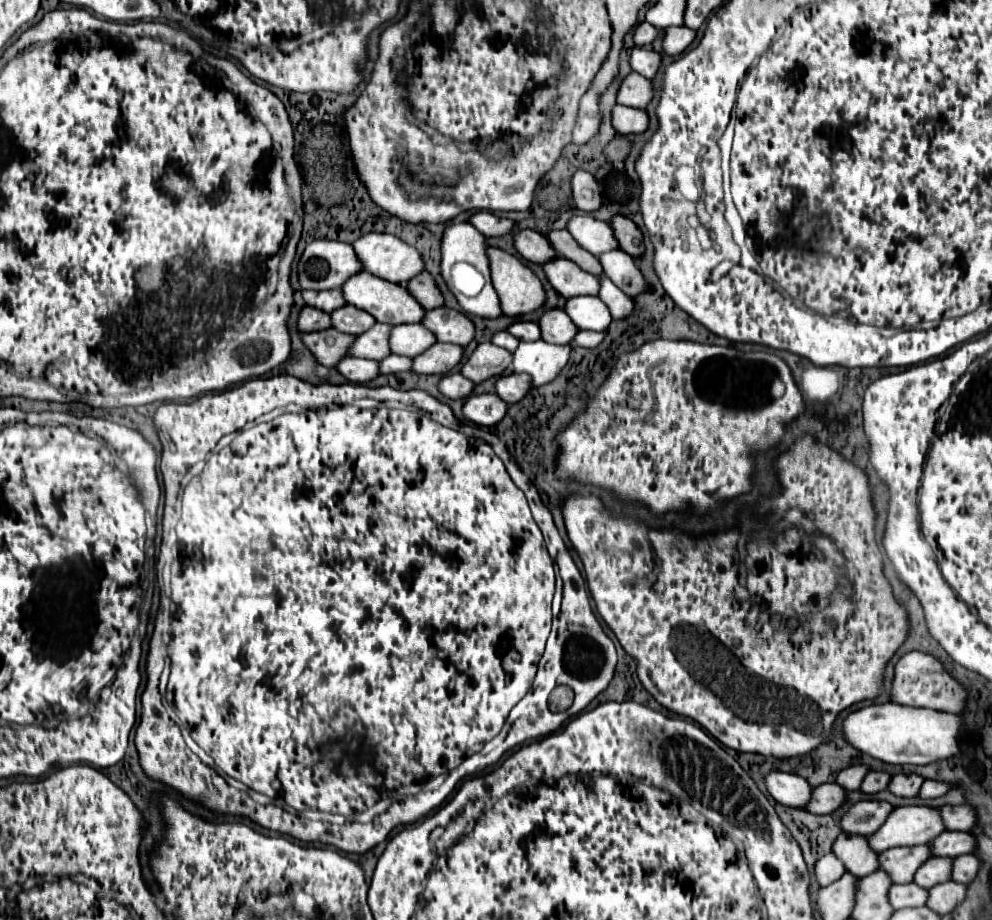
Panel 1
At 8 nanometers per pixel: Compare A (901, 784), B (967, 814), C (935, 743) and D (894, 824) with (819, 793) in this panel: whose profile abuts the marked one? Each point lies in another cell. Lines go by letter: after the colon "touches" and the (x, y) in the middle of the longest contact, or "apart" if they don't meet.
A: apart
B: apart
C: apart
D: apart

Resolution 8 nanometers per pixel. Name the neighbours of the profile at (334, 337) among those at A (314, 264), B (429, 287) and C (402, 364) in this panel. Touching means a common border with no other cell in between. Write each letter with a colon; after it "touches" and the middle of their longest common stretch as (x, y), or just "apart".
A: apart
B: apart
C: apart

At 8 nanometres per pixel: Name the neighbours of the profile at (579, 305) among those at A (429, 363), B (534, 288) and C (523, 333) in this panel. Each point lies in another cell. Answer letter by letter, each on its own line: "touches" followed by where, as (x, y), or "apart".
A: apart
B: apart
C: apart

